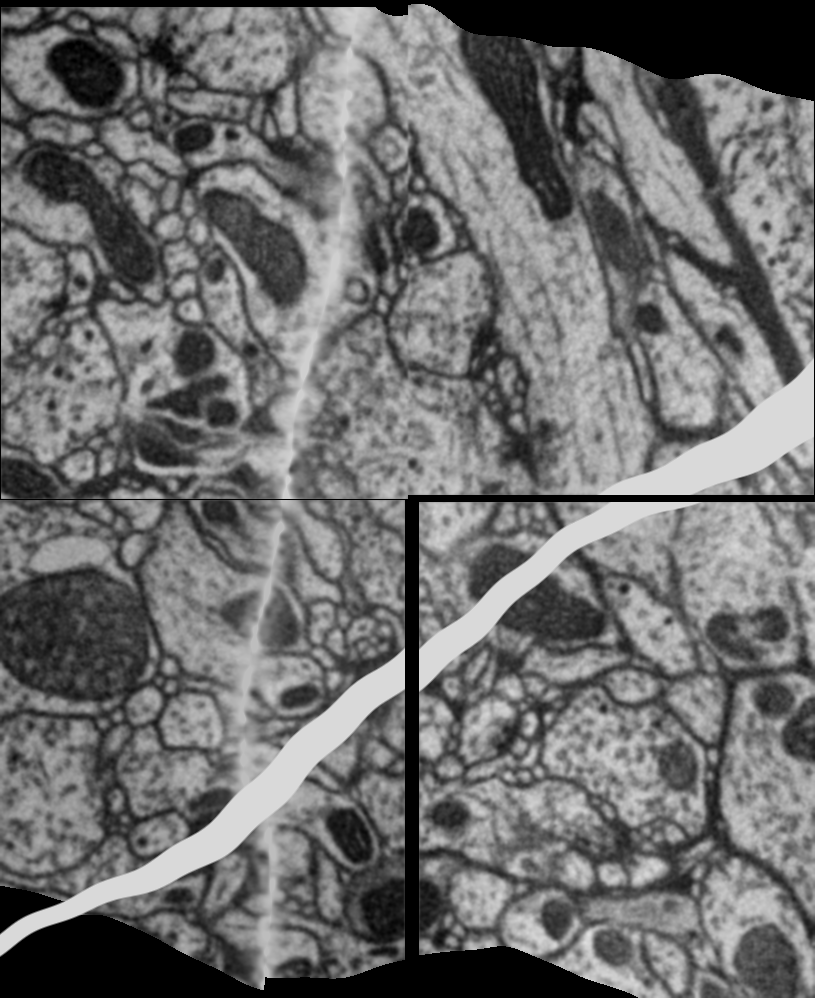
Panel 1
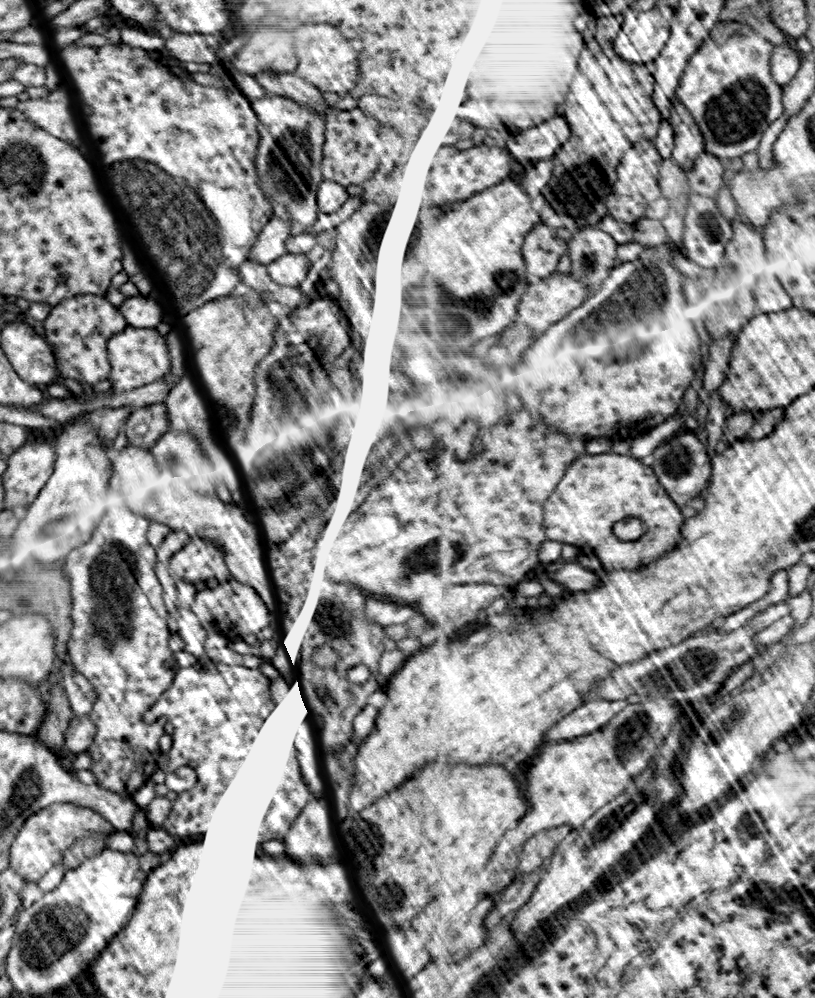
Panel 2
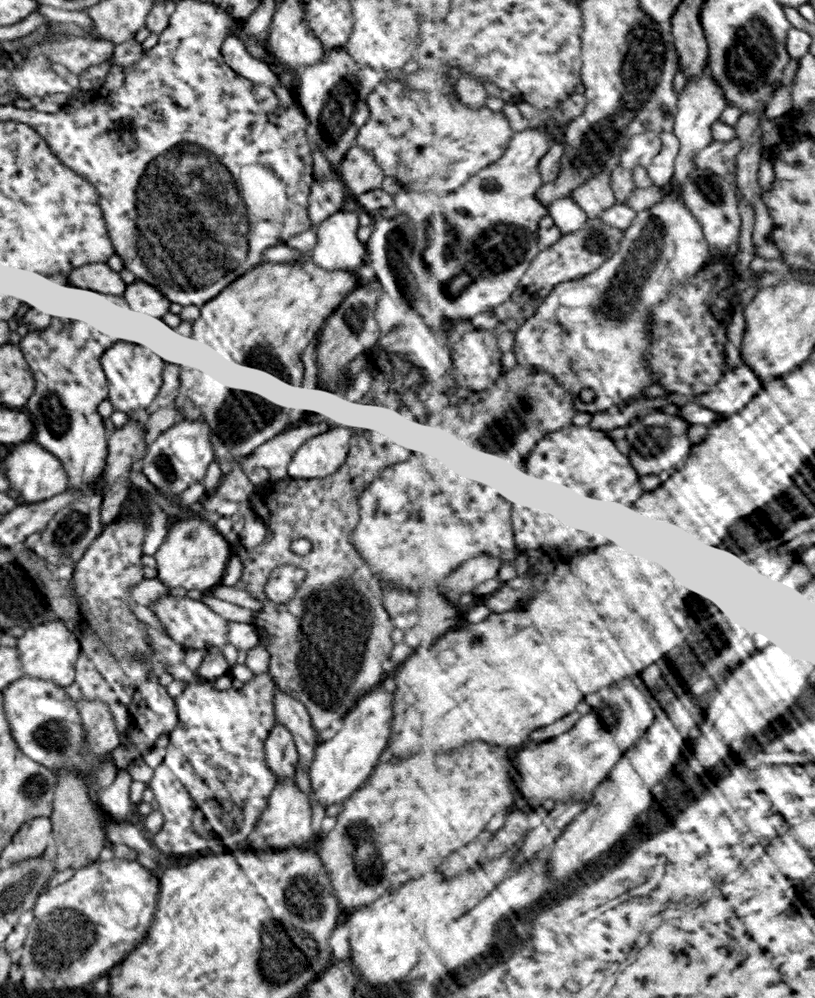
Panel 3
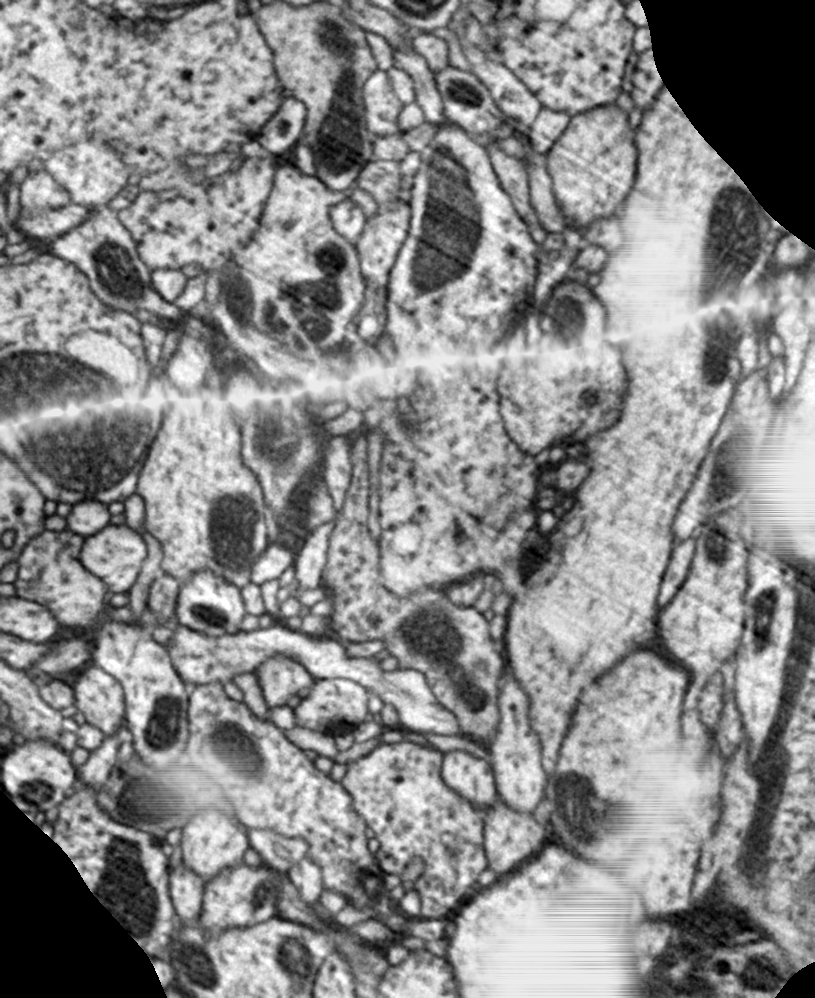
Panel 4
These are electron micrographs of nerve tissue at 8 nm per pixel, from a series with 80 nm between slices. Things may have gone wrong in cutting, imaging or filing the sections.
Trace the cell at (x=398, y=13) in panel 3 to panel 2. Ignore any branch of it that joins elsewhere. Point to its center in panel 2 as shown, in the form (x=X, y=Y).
(x=326, y=59)

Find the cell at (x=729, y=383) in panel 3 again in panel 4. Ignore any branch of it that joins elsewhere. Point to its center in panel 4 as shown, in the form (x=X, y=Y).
(x=608, y=232)

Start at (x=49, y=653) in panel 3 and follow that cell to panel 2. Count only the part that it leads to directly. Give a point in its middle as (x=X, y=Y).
(x=22, y=648)

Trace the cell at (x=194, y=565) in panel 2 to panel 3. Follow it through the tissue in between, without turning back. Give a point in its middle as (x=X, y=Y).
(x=192, y=555)

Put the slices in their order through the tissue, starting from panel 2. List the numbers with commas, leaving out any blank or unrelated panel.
2, 4, 1, 3

